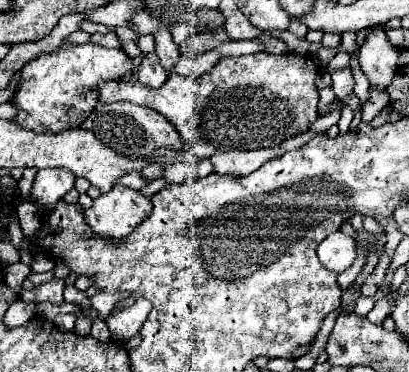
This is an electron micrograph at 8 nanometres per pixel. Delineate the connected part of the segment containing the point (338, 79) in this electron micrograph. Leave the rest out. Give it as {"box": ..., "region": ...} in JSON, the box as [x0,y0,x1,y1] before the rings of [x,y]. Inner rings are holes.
{"box":[332,68,354,106],"region":[[[342,68],[342,70],[332,72],[332,90],[342,106],[344,106],[344,98],[348,94],[352,94],[352,88],[354,88],[354,78],[352,78],[350,68]]]}

